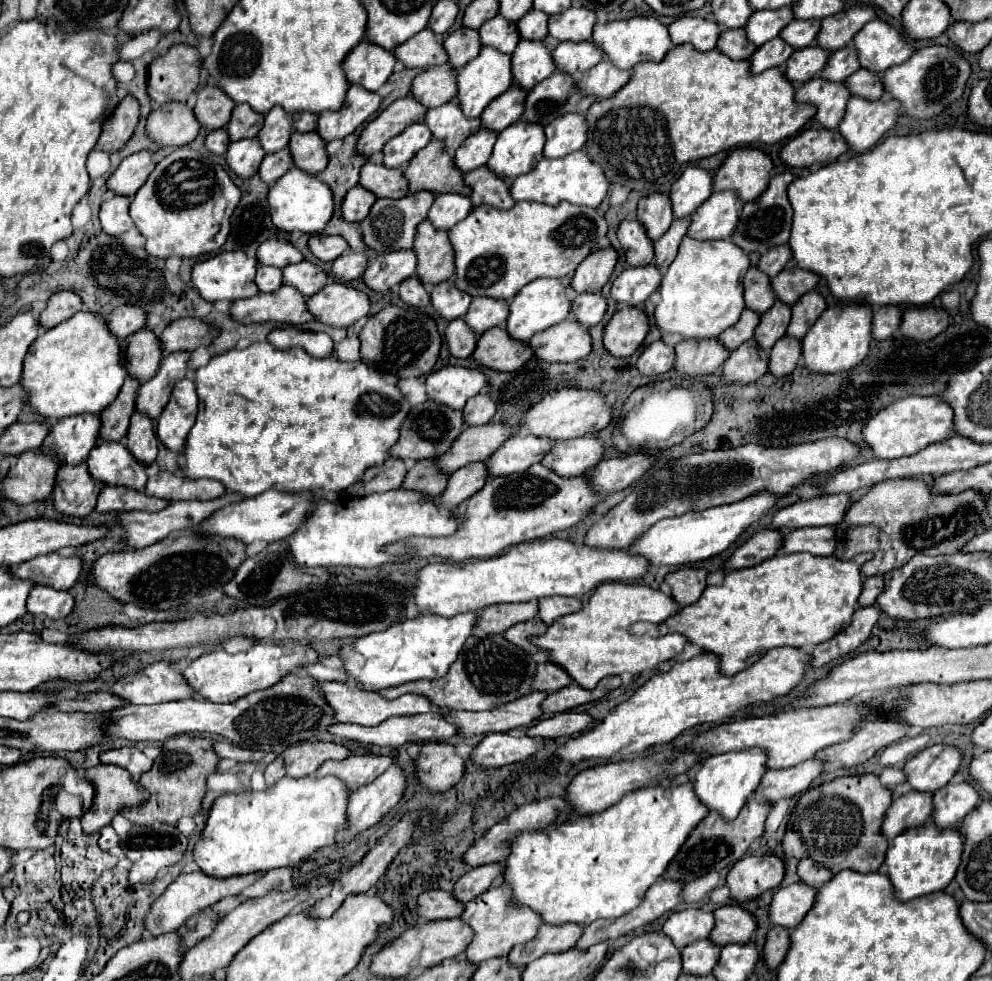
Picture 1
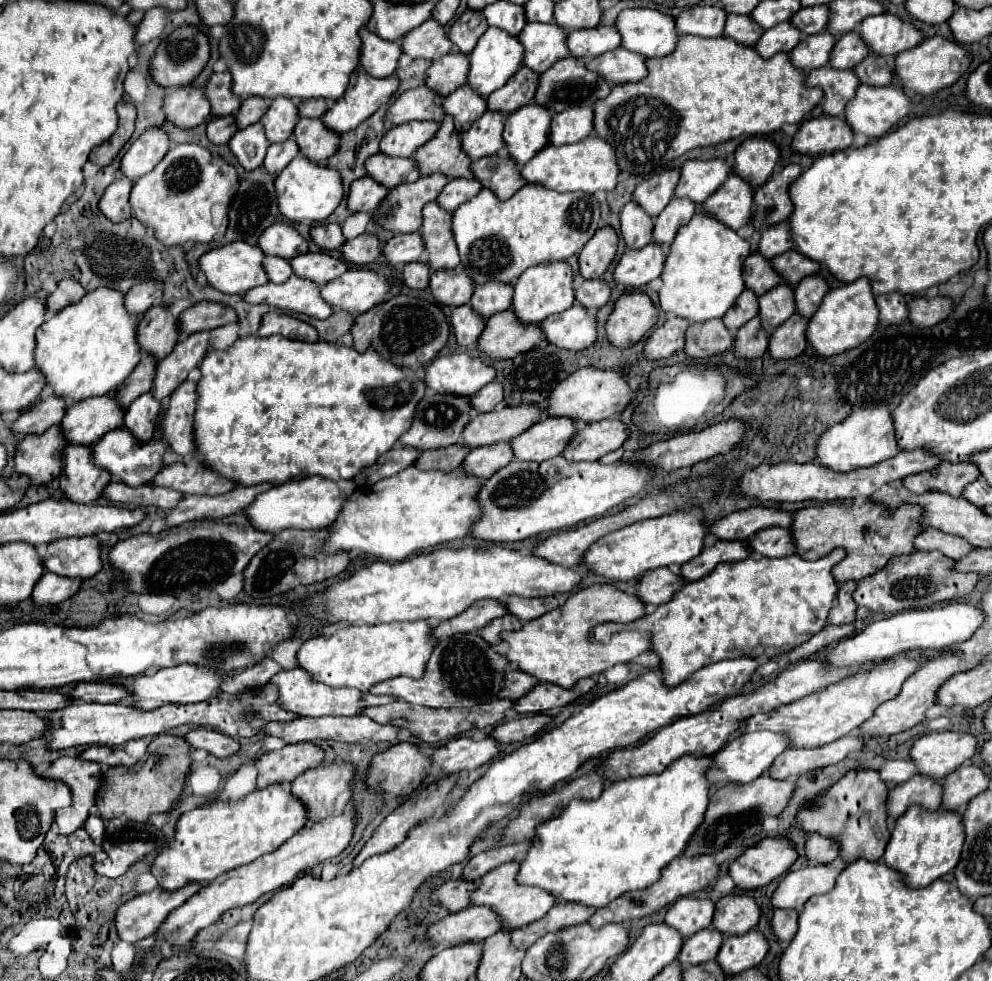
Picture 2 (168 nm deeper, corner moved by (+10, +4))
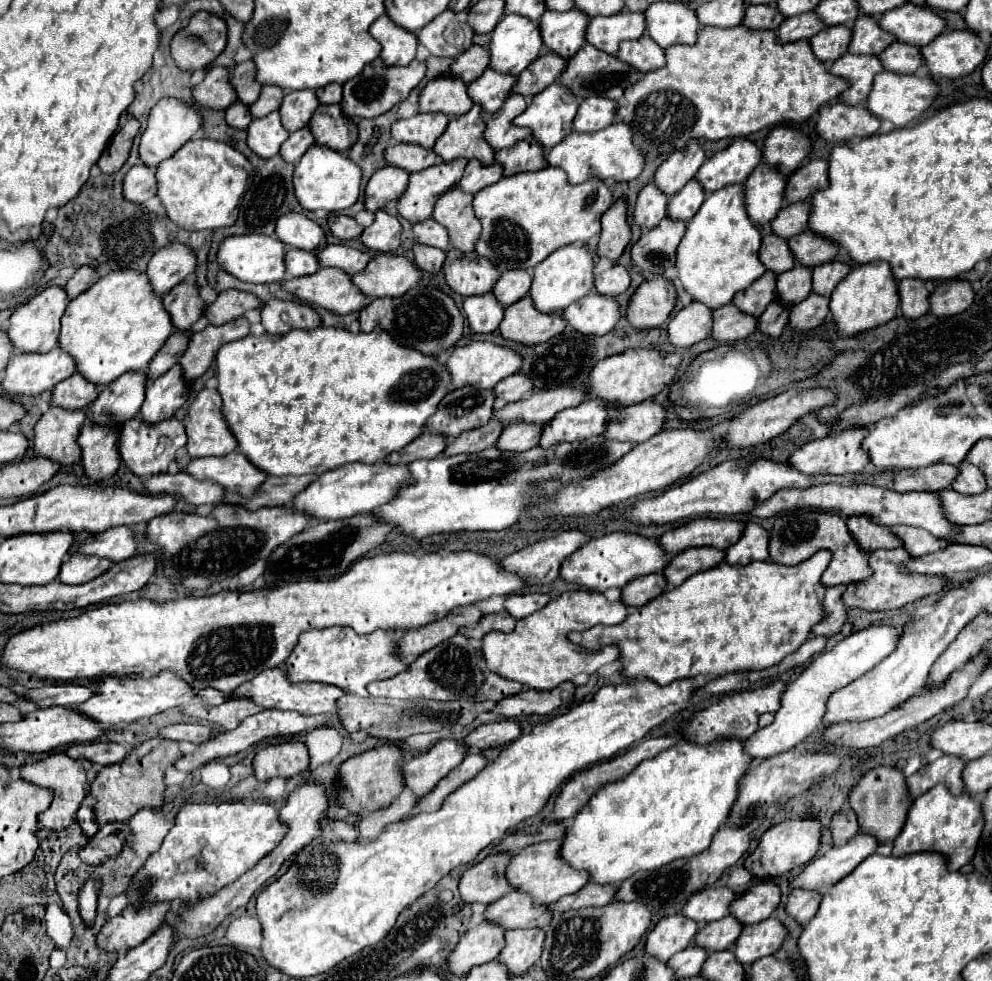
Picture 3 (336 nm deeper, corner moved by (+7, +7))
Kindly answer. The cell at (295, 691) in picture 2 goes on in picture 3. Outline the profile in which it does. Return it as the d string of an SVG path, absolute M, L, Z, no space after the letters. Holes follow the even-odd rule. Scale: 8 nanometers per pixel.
M265 669L251 681L243 683L235 689L235 697L251 699L255 705L261 705L263 709L291 709L301 715L319 715L335 711L335 701L343 695L339 687L323 685L323 683L291 683L285 675L285 669Z

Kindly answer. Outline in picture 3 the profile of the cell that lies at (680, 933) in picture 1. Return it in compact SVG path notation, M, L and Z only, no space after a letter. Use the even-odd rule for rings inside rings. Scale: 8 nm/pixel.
M707 887L687 901L683 915L701 925L723 919L729 915L729 905L735 901L735 897L735 891L729 887Z

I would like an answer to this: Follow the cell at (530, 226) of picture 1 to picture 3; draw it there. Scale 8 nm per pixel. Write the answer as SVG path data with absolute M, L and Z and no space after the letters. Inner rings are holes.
M553 167L503 177L495 185L489 185L475 193L475 215L483 223L483 233L475 247L475 253L479 257L487 257L493 265L499 267L501 273L509 269L533 269L555 249L571 243L585 245L587 241L597 237L601 233L601 215L611 207L611 203L613 193L605 181L599 181L599 177L589 177L589 181L583 181L581 185L569 185L565 171Z

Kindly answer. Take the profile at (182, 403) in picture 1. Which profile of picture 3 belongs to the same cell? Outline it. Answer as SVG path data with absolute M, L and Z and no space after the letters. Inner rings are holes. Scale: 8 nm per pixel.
M205 387L199 391L189 409L185 429L189 439L187 451L191 457L219 457L237 449L237 441L233 441L233 433L229 433L229 425L225 425L217 389Z

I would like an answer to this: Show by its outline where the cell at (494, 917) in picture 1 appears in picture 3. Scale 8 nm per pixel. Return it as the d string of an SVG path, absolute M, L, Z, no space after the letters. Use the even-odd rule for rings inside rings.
M561 841L533 843L533 845L525 847L523 851L513 853L513 859L507 867L509 883L513 887L517 887L519 891L531 893L535 903L547 903L547 905L551 905L553 901L559 901L563 895L577 893L581 887L585 887L589 883L589 873L581 873L577 869L573 871L573 867L565 865L565 861L561 861L557 857L557 853L561 853Z

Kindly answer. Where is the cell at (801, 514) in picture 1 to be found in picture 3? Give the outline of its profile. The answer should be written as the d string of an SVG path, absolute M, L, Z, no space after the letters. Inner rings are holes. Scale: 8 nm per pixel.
M693 519L677 529L663 533L657 543L669 555L677 555L691 547L715 547L725 551L729 545L739 541L745 523L731 519Z

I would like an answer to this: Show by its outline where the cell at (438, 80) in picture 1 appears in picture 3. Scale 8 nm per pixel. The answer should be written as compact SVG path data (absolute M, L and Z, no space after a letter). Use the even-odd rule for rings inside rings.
M471 45L465 53L461 53L451 65L451 73L461 77L465 83L475 81L489 67L489 49L481 45Z

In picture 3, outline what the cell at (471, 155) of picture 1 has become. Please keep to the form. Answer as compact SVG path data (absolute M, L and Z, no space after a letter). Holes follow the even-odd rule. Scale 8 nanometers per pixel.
M513 93L511 97L507 97L505 105L487 119L485 139L495 151L507 149L507 147L515 145L517 141L531 137L529 129L521 129L521 127L513 125L513 119L517 115L521 115L525 109L527 109L525 97L519 93Z

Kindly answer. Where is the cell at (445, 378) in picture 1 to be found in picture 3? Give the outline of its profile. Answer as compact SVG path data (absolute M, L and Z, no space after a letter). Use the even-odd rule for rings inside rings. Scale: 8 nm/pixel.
M473 341L465 347L455 347L447 361L447 369L453 375L453 389L457 387L477 387L477 389L493 389L501 379L521 371L521 355L503 345L495 345L491 341Z

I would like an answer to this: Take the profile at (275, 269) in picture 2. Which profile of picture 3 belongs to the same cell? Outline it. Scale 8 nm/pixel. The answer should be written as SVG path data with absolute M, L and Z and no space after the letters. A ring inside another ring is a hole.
M289 249L285 255L287 275L289 277L301 277L301 275L313 275L321 263L317 261L315 253L305 253L303 249Z

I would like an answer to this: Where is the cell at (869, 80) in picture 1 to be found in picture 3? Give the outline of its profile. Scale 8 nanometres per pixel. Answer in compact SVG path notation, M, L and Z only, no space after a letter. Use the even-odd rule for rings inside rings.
M895 41L893 45L889 45L879 55L879 59L887 71L895 71L895 73L903 73L903 75L911 75L923 65L923 57L921 57L919 49L913 45L901 43L901 41Z

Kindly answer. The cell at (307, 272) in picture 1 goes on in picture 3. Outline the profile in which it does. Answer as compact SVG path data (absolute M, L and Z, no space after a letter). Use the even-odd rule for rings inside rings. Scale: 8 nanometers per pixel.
M327 245L321 253L317 253L321 265L329 265L329 267L339 267L343 271L347 271L349 275L359 273L361 269L365 269L365 265L373 259L371 253L353 249L349 245Z

